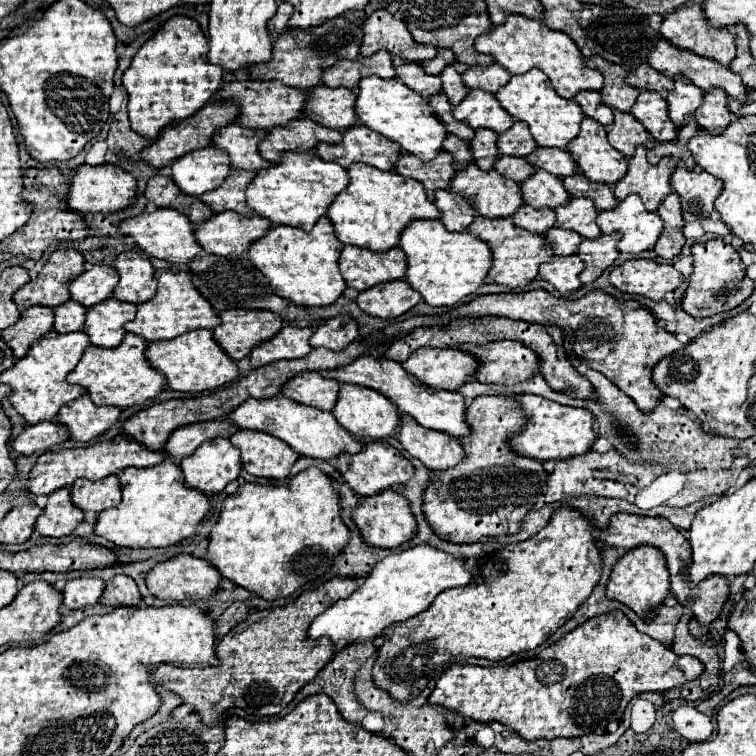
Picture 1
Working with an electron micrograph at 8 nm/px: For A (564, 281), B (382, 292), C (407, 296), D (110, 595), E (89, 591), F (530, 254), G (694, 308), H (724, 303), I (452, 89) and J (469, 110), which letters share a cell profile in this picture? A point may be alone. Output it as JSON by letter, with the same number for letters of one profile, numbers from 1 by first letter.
{"A":1,"B":2,"C":2,"D":3,"E":4,"F":5,"G":6,"H":6,"I":7,"J":8}

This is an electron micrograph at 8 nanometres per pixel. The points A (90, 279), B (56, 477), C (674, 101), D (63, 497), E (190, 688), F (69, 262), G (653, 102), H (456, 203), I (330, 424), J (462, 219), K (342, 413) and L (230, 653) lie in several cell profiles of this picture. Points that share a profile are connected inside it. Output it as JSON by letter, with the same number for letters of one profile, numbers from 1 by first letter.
{"A":1,"B":2,"C":3,"D":4,"E":5,"F":6,"G":7,"H":8,"I":9,"J":8,"K":10,"L":5}

